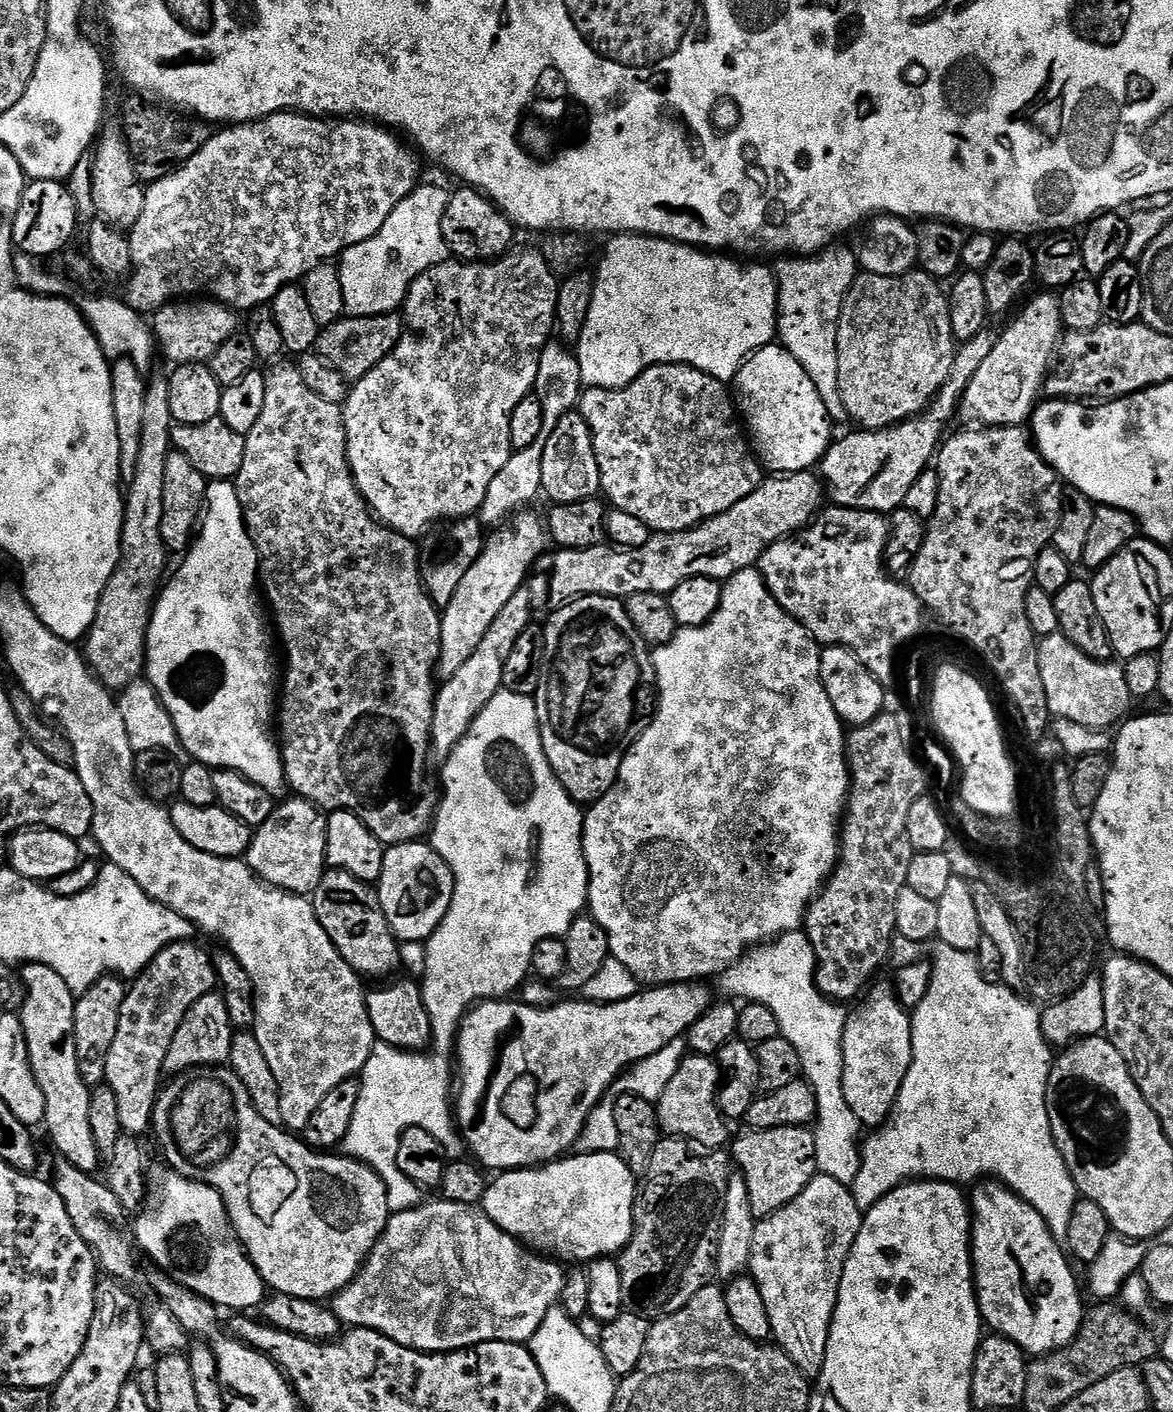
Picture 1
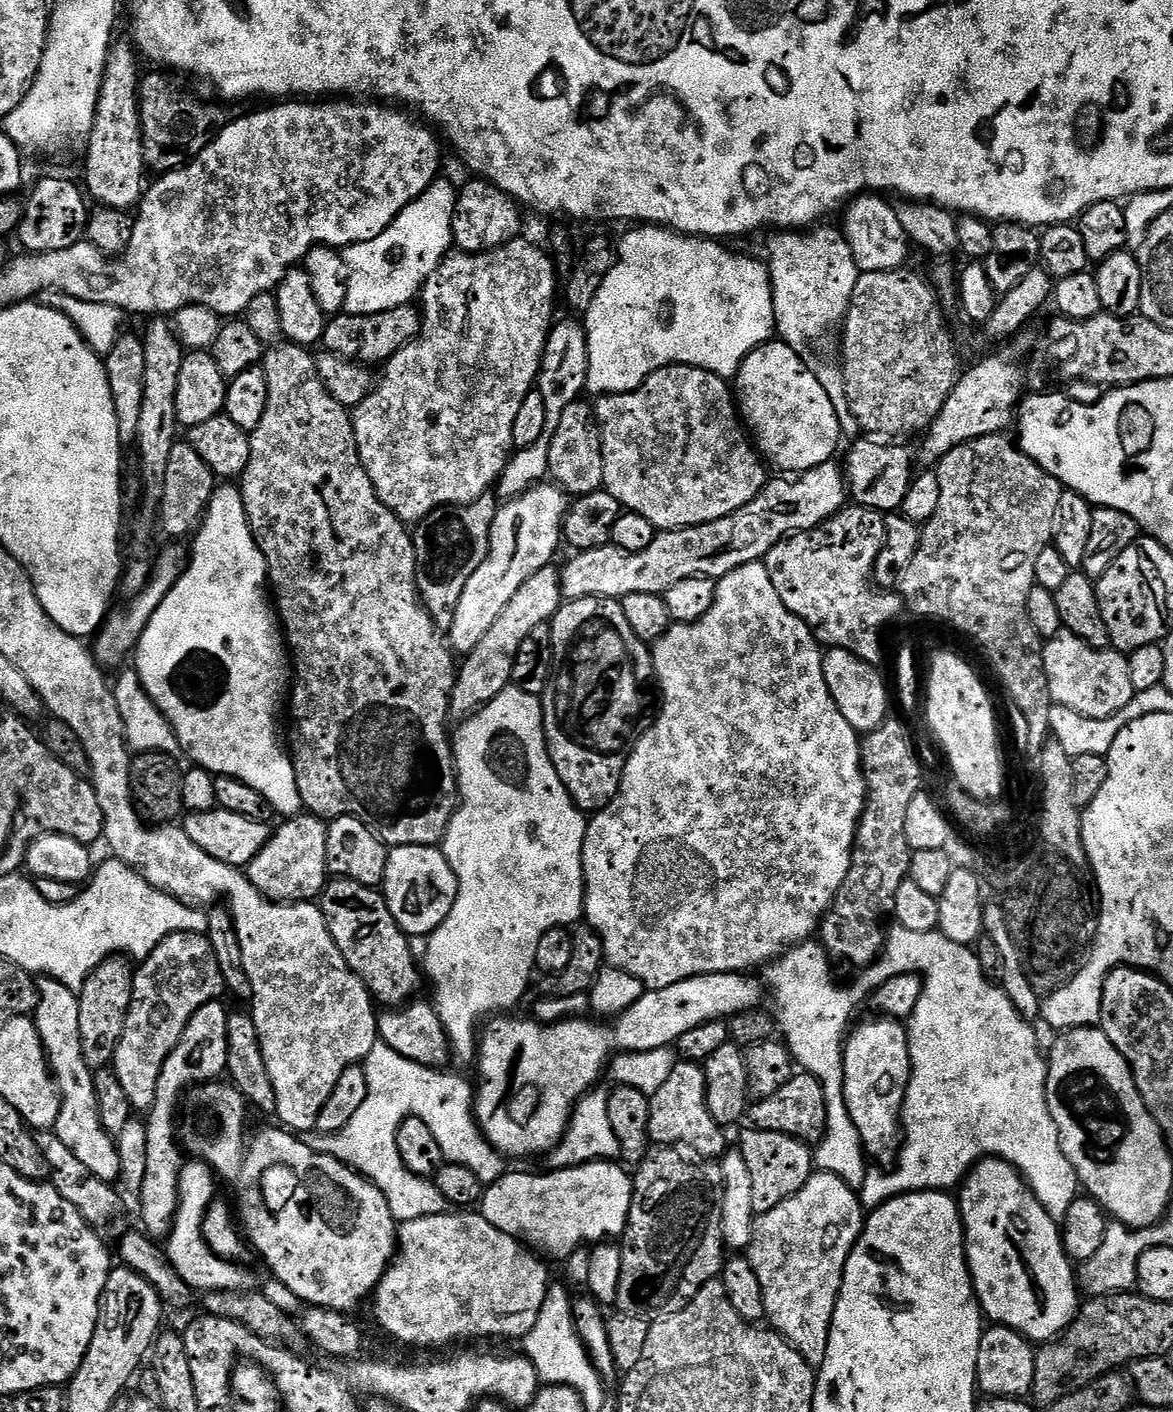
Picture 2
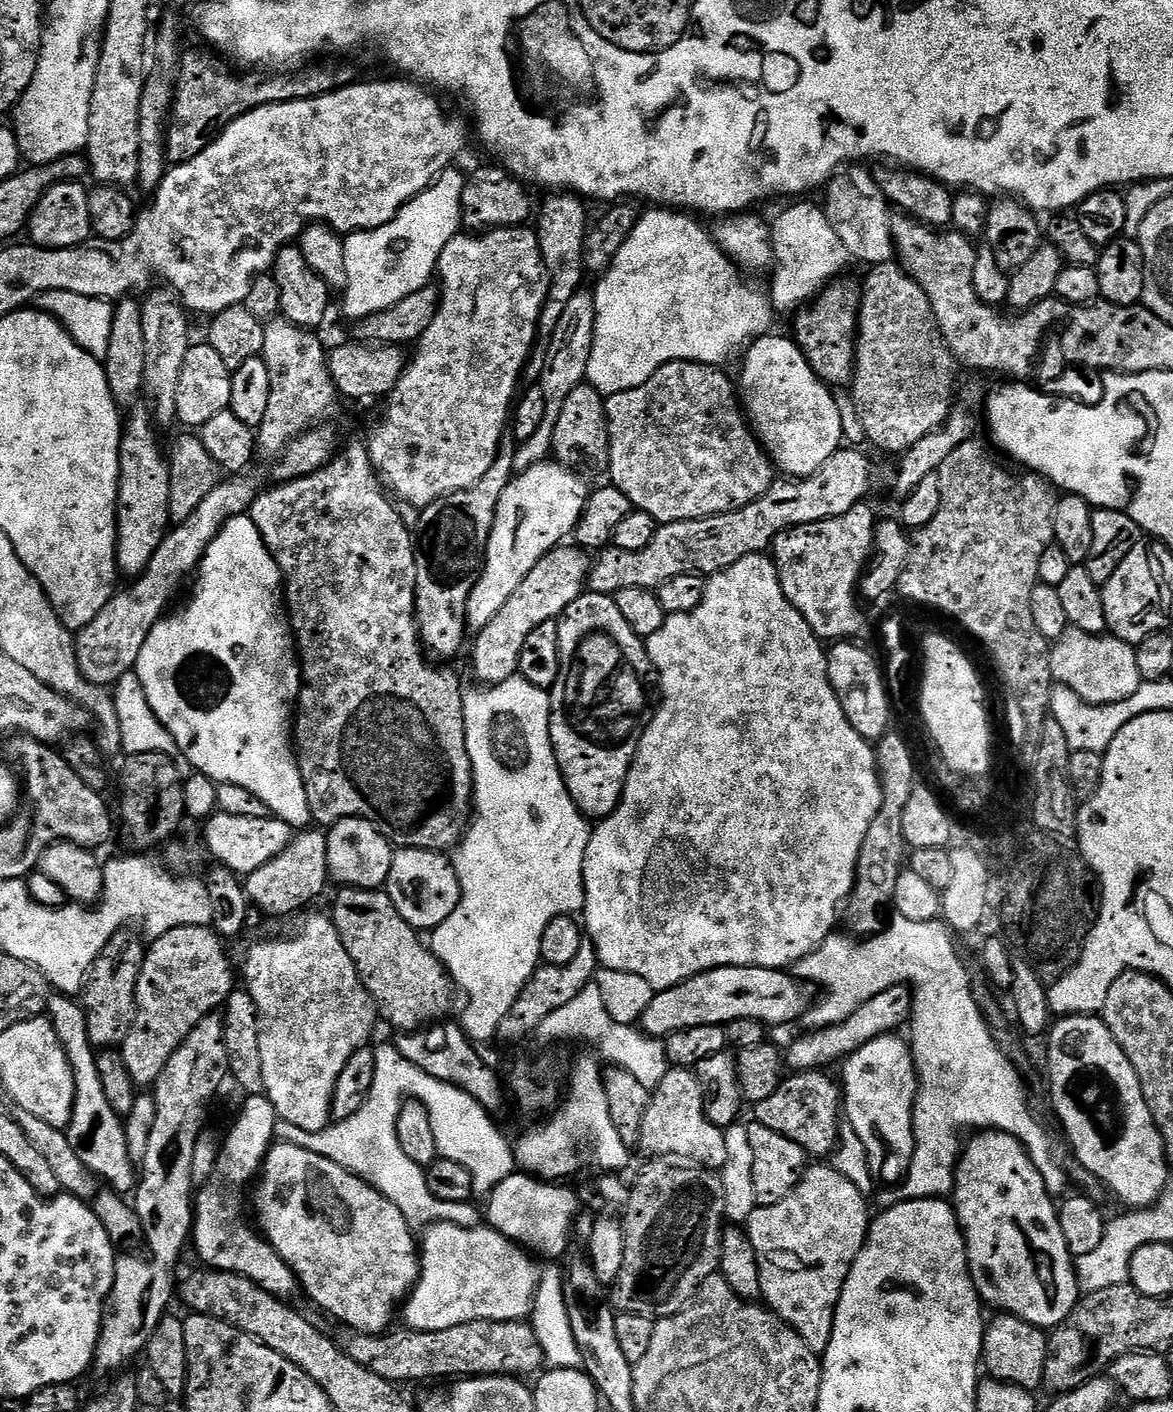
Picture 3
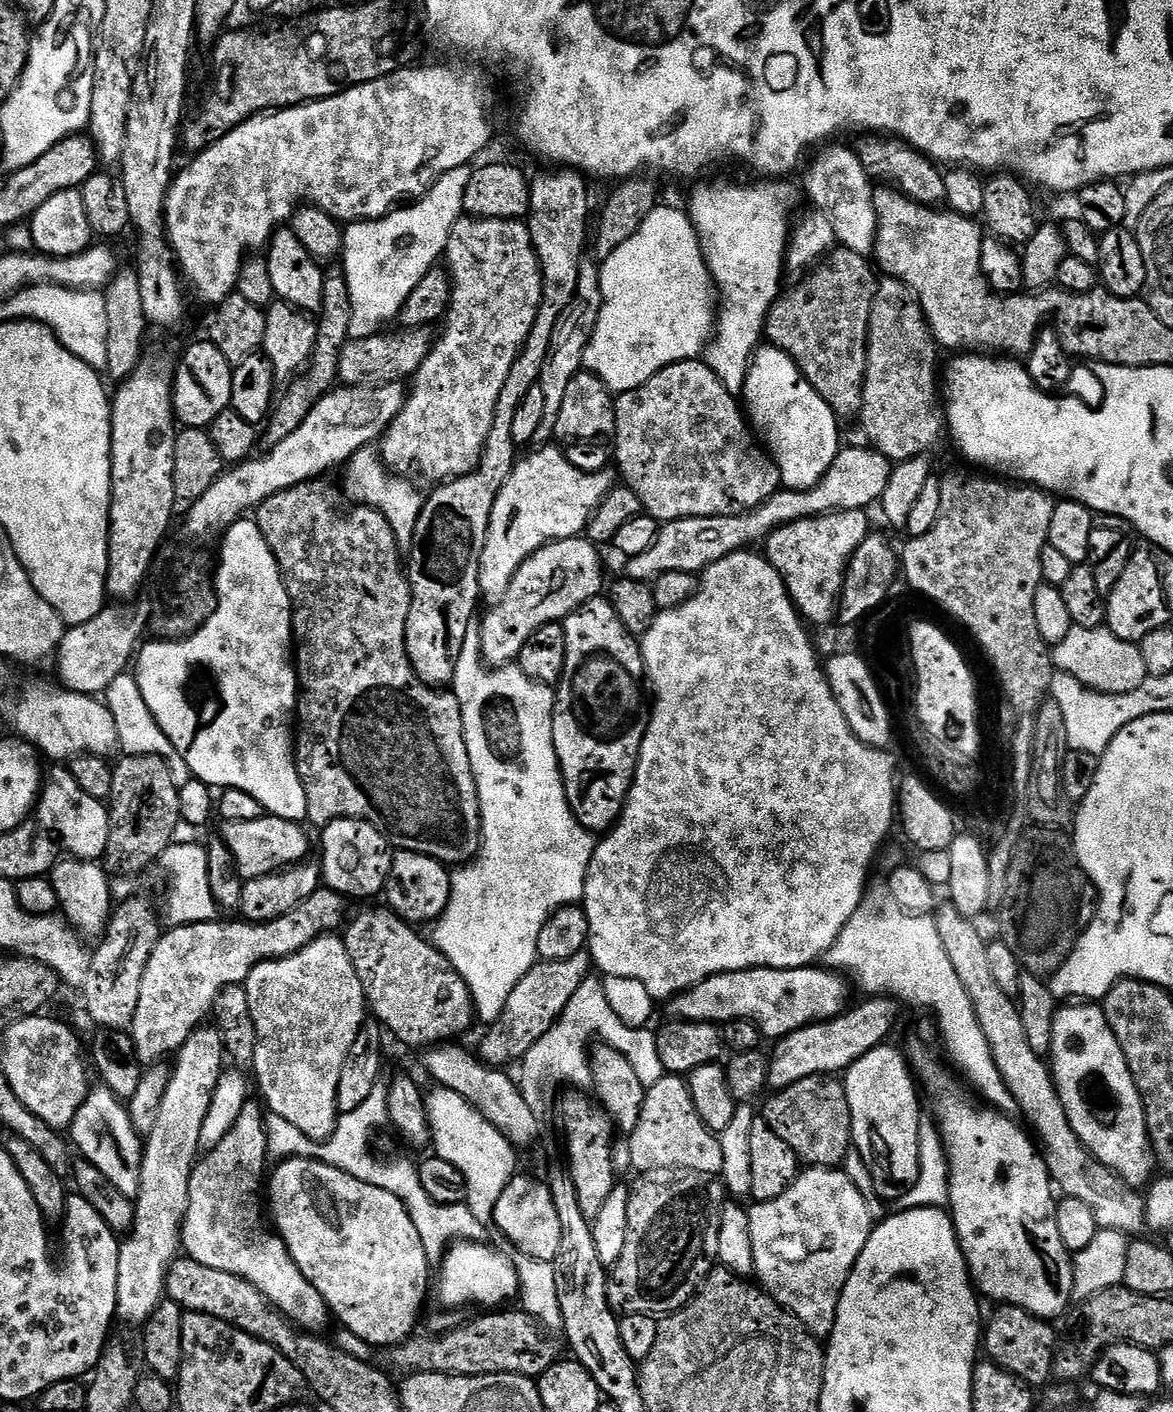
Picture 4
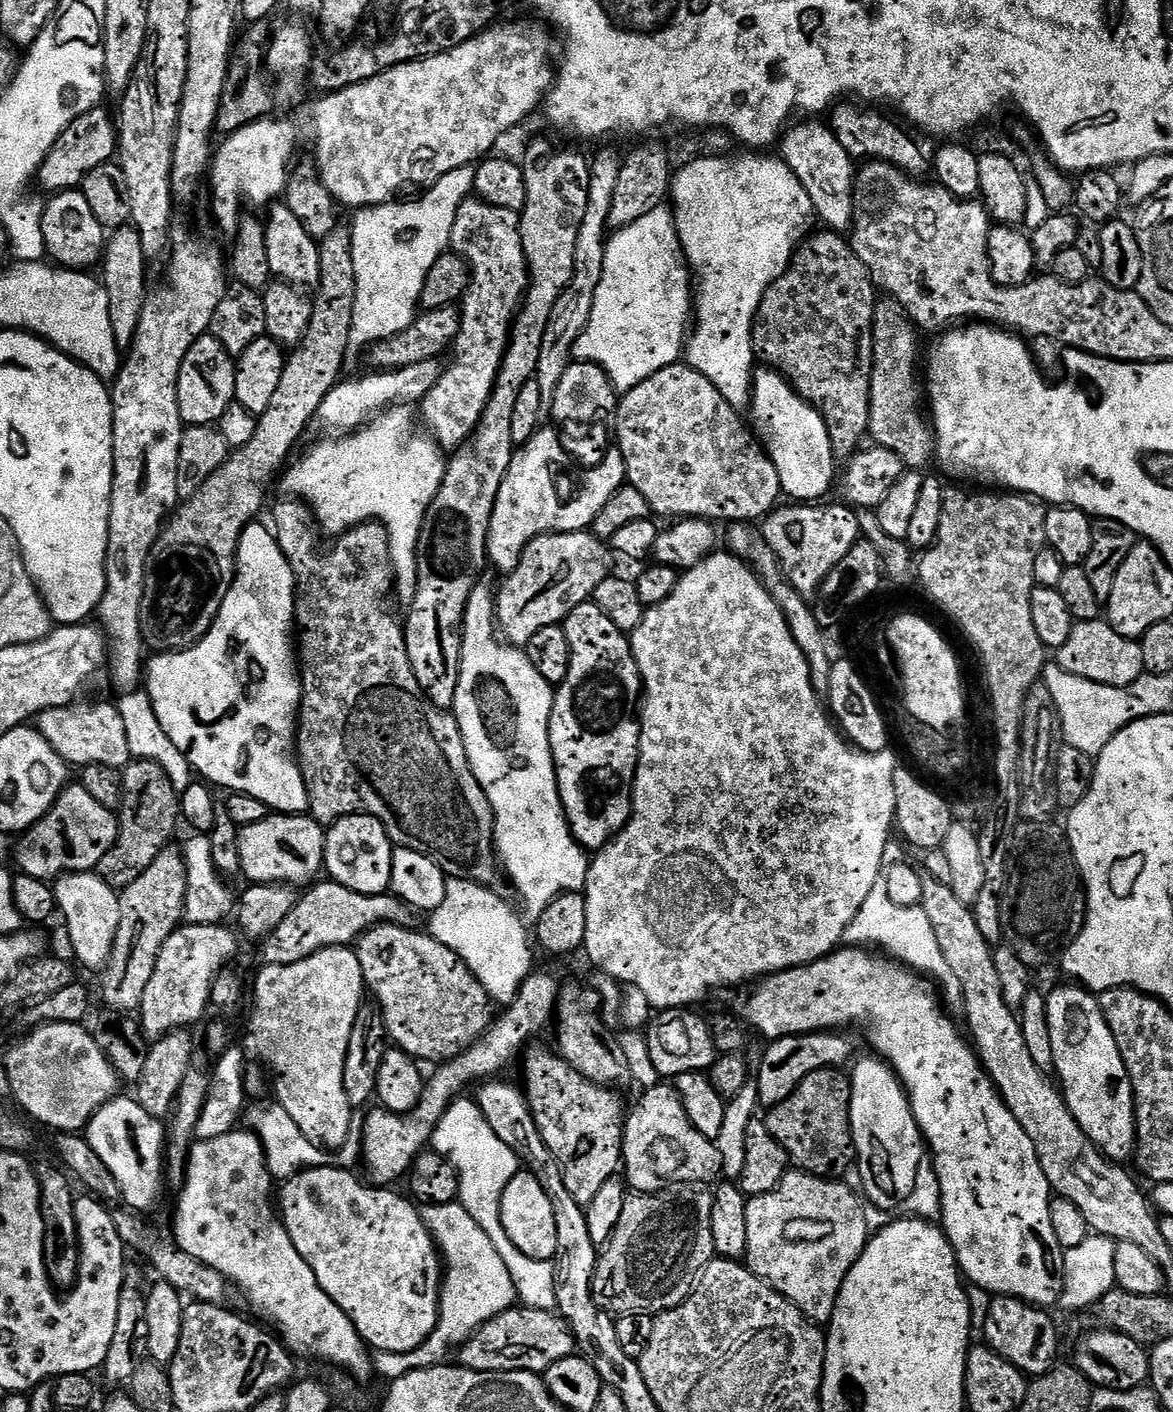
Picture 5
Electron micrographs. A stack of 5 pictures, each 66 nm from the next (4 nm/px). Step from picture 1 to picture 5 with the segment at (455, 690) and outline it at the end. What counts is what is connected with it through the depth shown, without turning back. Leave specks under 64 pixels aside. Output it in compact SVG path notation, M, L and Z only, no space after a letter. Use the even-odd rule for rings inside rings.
M591 531L548 532L545 536L534 538L520 555L518 566L503 577L504 585L495 593L496 622L503 639L513 646L527 646L530 638L546 626L560 624L580 604L591 601L592 592L613 571L613 553L605 541L593 536Z

